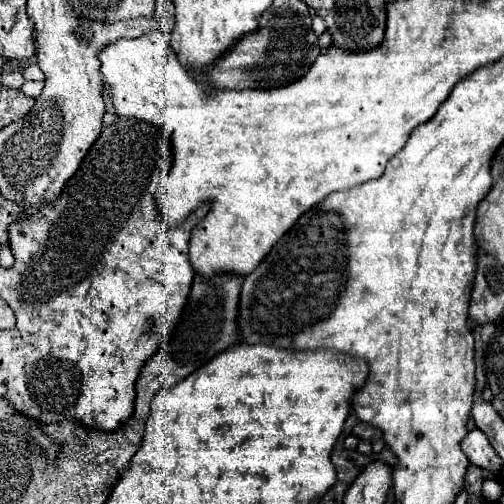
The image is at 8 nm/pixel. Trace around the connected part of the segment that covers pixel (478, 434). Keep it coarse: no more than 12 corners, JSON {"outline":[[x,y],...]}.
{"outline":[[480,428],[462,440],[462,452],[480,468],[502,470],[494,452]]}

